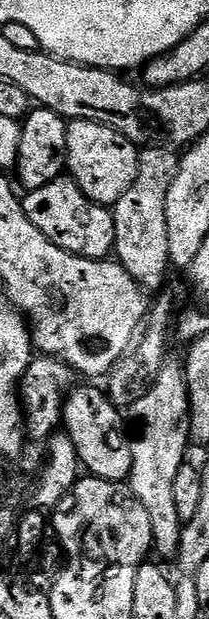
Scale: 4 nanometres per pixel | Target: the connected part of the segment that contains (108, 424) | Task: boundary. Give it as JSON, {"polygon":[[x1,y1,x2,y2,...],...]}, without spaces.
{"polygon":[[93,383,81,384,69,390,65,405,61,408,63,431,71,439,71,443,75,443,77,457,86,474,118,483,128,482,133,443,130,434,125,434,126,418,104,388,96,389,93,386,96,384]]}

